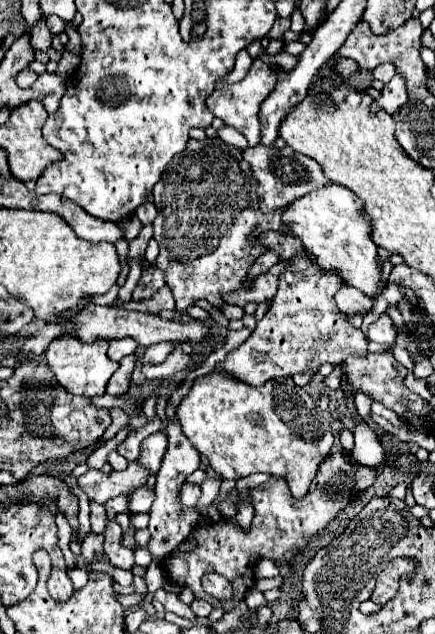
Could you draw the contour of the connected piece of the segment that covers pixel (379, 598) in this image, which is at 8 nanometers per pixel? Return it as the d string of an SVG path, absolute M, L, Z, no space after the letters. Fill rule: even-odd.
M403 557L393 559L377 577L377 585L375 591L371 595L371 601L377 605L385 605L387 601L391 601L395 597L399 588L399 577L413 571L413 563L405 561Z

